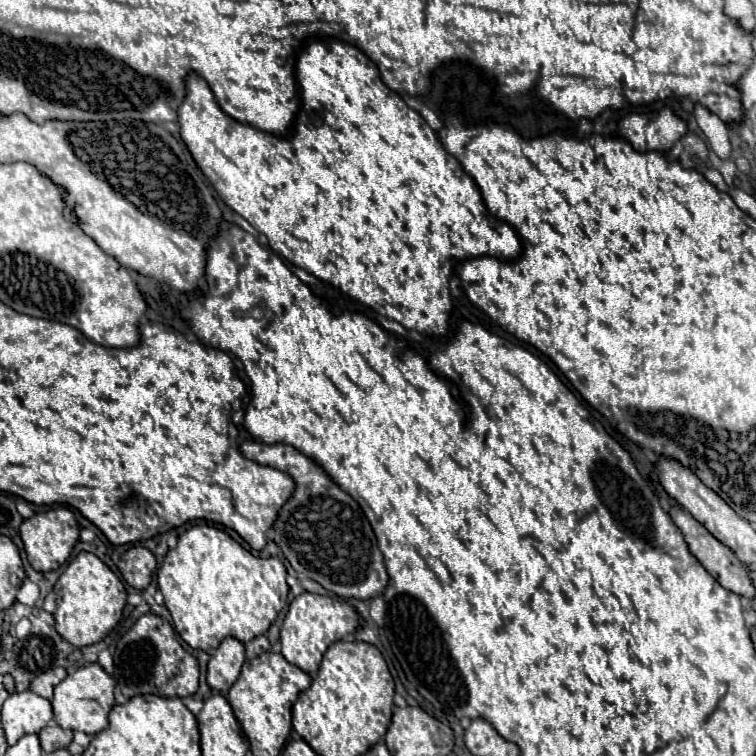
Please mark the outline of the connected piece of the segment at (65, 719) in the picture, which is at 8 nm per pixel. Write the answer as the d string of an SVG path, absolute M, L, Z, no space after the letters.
M86 664L76 672L68 674L60 684L54 686L52 712L54 720L68 730L80 730L90 736L102 732L108 726L108 712L114 706L114 680L104 672L100 664Z

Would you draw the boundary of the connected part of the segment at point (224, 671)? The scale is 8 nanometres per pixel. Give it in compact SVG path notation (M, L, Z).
M236 638L222 640L222 644L216 648L216 654L208 662L208 674L206 674L208 686L226 694L230 686L238 680L244 660L246 656L242 642L238 642Z

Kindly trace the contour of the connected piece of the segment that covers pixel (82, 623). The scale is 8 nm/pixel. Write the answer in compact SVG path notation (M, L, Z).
M80 552L60 574L54 584L56 594L56 612L54 612L54 628L58 634L66 638L76 648L90 646L100 642L122 618L122 610L126 604L126 590L120 578L92 552Z

